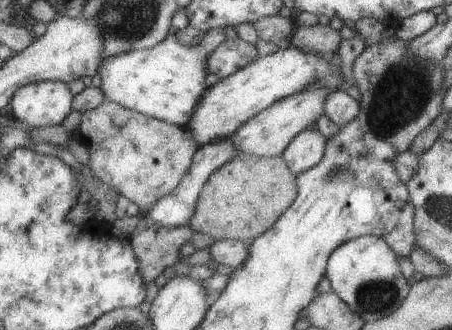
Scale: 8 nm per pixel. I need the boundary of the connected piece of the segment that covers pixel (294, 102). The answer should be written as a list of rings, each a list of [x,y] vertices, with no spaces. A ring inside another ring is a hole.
[[[315,86],[305,88],[299,94],[293,94],[289,98],[279,100],[277,104],[273,104],[270,108],[259,112],[257,116],[249,118],[245,124],[241,124],[239,128],[231,134],[229,140],[235,144],[239,154],[247,156],[257,156],[257,158],[273,158],[283,155],[287,149],[289,142],[293,140],[299,132],[307,128],[316,128],[316,122],[321,115],[325,115],[324,105],[325,98],[336,92],[336,90],[327,90],[325,86]]]

